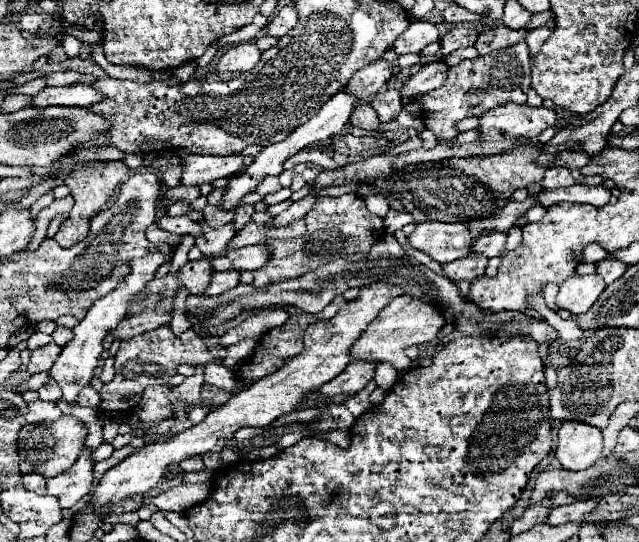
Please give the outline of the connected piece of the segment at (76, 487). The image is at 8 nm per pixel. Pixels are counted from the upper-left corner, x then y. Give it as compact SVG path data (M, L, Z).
M84 447L82 455L78 457L78 461L68 471L64 471L52 479L46 479L48 495L58 497L62 509L70 509L84 495L90 493L92 483L94 483L94 473L92 473L94 461L92 459L94 459L92 451Z

